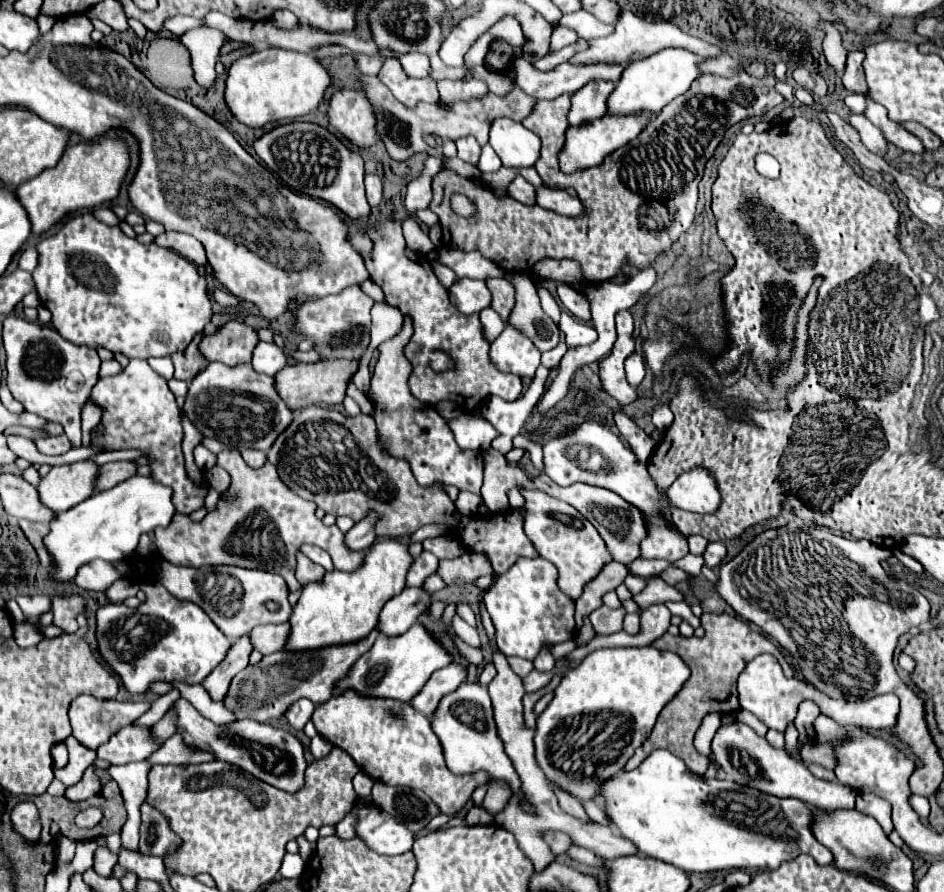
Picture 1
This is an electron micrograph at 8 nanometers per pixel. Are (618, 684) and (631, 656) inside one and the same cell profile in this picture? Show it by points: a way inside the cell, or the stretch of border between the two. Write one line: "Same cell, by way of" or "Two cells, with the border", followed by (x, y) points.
Same cell, by way of (623, 662)

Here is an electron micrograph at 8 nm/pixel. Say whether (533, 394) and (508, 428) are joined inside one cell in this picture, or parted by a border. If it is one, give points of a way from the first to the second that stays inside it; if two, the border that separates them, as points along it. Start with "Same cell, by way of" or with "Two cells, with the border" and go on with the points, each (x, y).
Same cell, by way of (511, 430)

